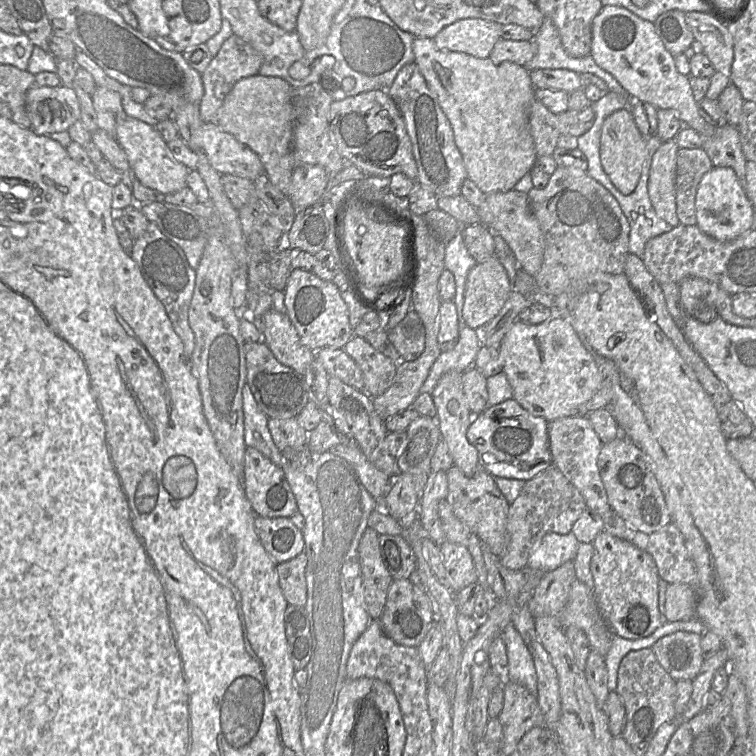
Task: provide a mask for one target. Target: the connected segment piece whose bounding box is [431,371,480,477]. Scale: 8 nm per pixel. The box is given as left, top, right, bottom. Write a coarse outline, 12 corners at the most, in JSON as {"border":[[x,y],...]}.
{"border":[[449,371],[431,395],[442,440],[472,477],[479,453],[467,439],[473,414],[462,373]]}

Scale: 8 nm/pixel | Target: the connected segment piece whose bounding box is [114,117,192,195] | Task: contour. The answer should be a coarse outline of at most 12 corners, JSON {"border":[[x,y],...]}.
{"border":[[125,117],[114,138],[132,179],[163,195],[187,187],[155,127]]}

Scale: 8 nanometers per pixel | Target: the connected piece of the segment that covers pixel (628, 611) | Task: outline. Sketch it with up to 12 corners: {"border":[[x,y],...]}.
{"border":[[604,530],[592,545],[592,595],[614,635],[664,621],[653,557]]}

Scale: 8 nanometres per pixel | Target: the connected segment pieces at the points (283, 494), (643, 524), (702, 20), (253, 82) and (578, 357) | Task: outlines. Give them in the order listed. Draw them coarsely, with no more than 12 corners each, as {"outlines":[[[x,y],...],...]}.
{"outlines":[[[245,450],[243,487],[257,516],[298,510],[282,468]],[[631,439],[604,443],[610,507],[653,533],[671,522],[649,459]],[[709,12],[685,20],[717,72],[730,77],[734,61],[728,26]],[[259,73],[234,84],[215,116],[259,156],[288,197],[295,168],[292,91]],[[517,319],[502,339],[515,399],[548,422],[602,382],[569,321]]]}

